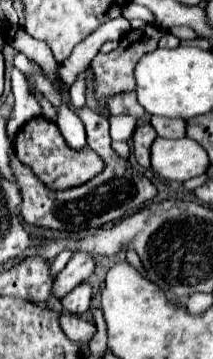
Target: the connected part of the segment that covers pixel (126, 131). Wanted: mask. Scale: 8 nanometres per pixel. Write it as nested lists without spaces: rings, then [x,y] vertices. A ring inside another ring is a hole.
[[[117,115],[109,118],[110,136],[113,141],[129,141],[133,137],[137,119],[129,115]]]

